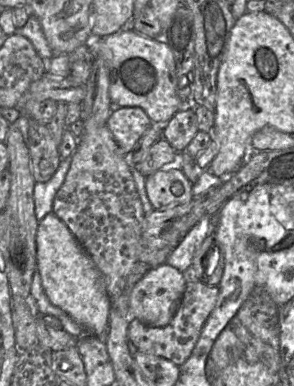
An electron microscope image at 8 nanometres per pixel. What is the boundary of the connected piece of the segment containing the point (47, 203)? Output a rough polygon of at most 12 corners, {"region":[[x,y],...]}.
{"region":[[61,159],[47,182],[34,185],[38,221],[53,211],[53,202],[70,168]]}

